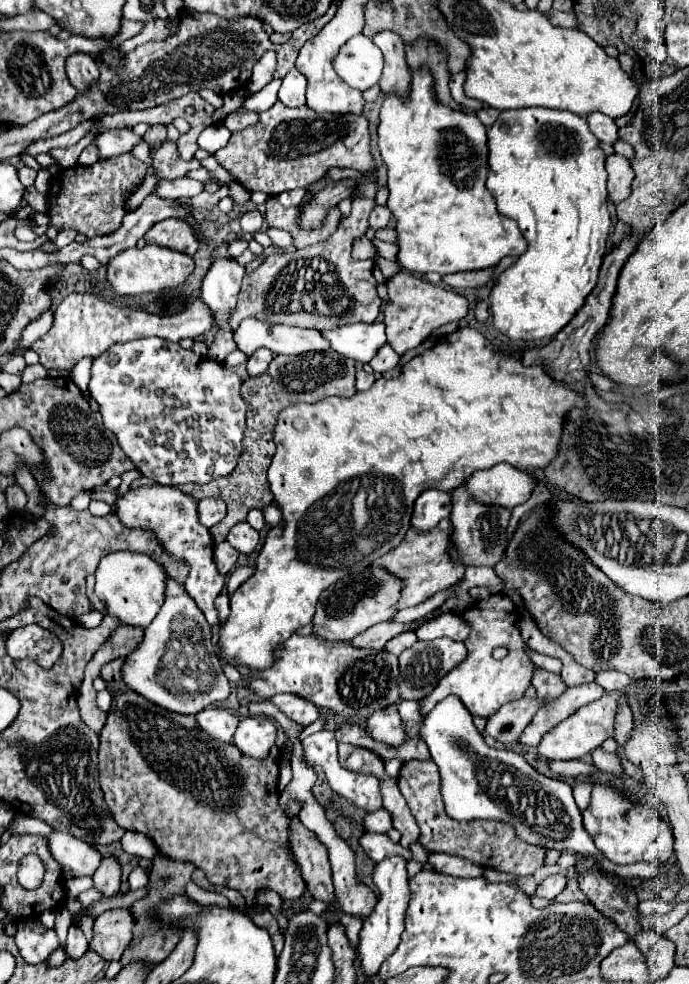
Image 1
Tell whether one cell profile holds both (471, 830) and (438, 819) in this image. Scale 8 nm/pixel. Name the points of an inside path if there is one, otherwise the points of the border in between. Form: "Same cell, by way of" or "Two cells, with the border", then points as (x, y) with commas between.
Same cell, by way of (454, 825)

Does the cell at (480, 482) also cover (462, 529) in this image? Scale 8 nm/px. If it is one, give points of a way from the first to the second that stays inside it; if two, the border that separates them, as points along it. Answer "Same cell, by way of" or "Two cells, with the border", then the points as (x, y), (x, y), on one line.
Two cells, with the border (464, 485), (470, 491), (470, 494), (481, 503), (508, 507), (511, 510)

